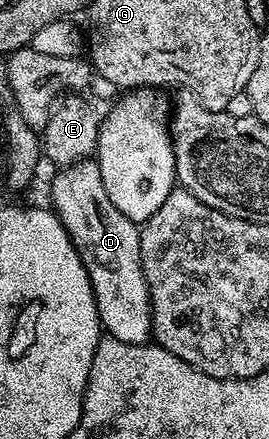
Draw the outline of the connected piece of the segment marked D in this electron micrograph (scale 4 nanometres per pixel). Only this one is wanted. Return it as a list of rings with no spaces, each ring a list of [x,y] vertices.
[[[98,161],[75,162],[58,173],[51,182],[50,205],[73,244],[79,247],[83,267],[93,284],[99,325],[116,342],[144,345],[152,337],[151,297],[141,268],[140,227],[113,208],[113,200],[103,187]]]

